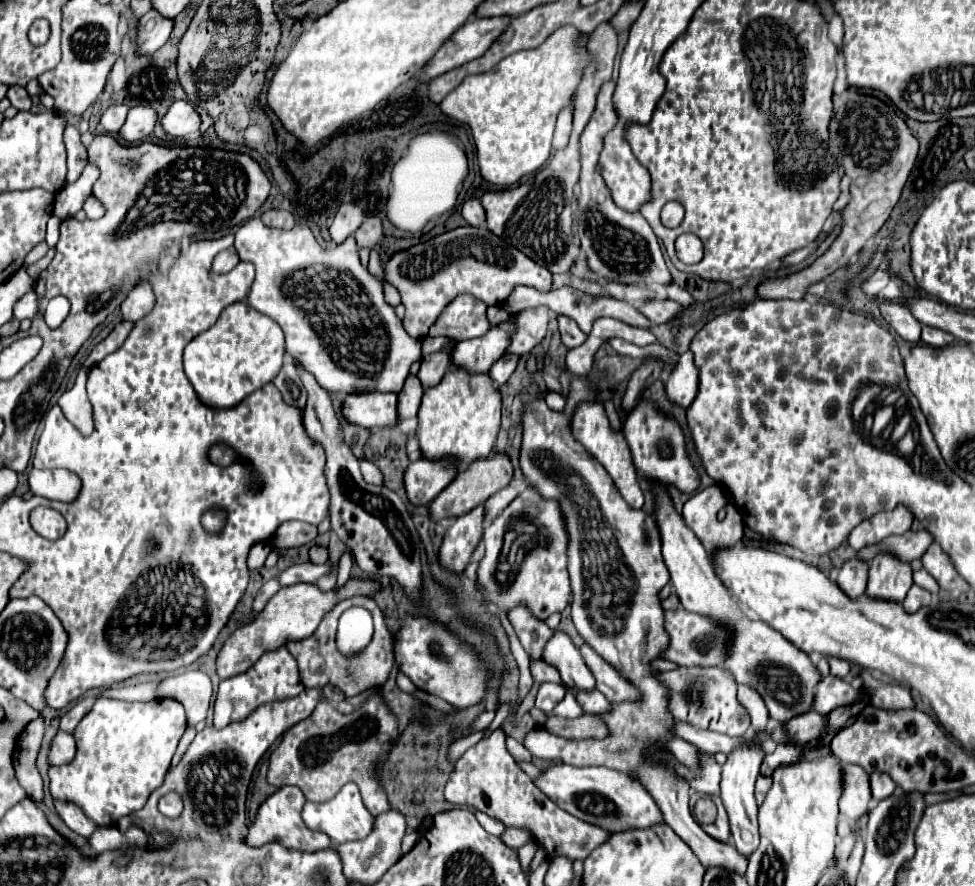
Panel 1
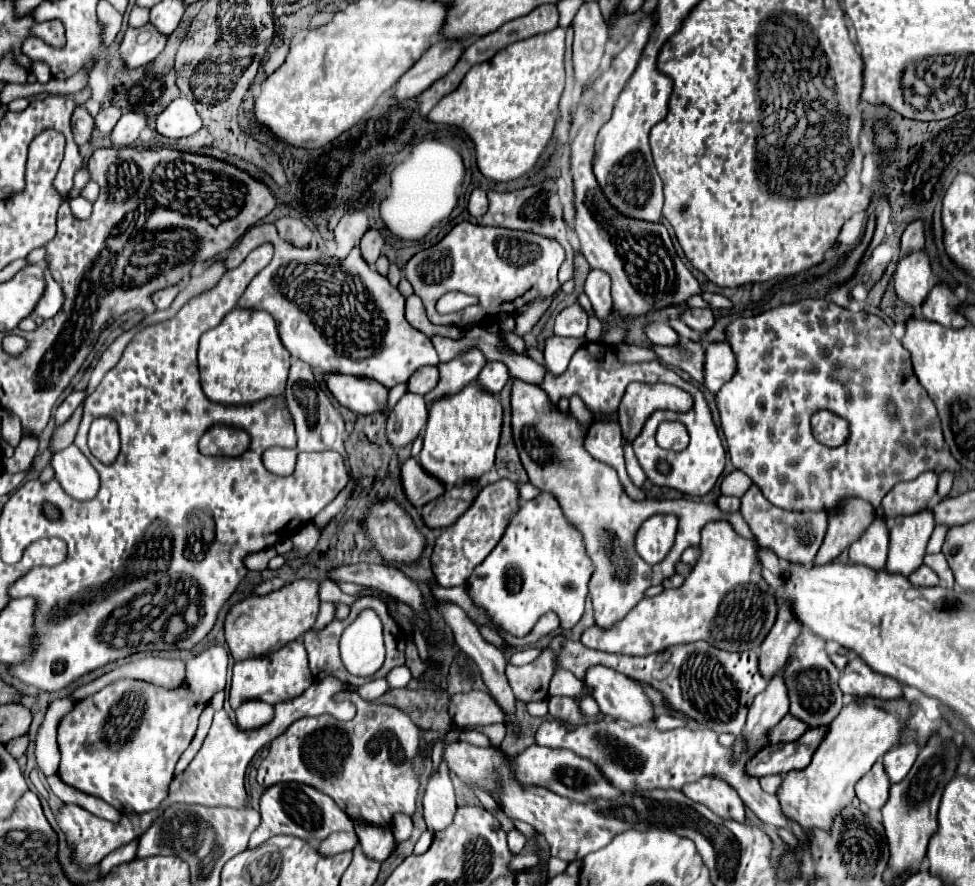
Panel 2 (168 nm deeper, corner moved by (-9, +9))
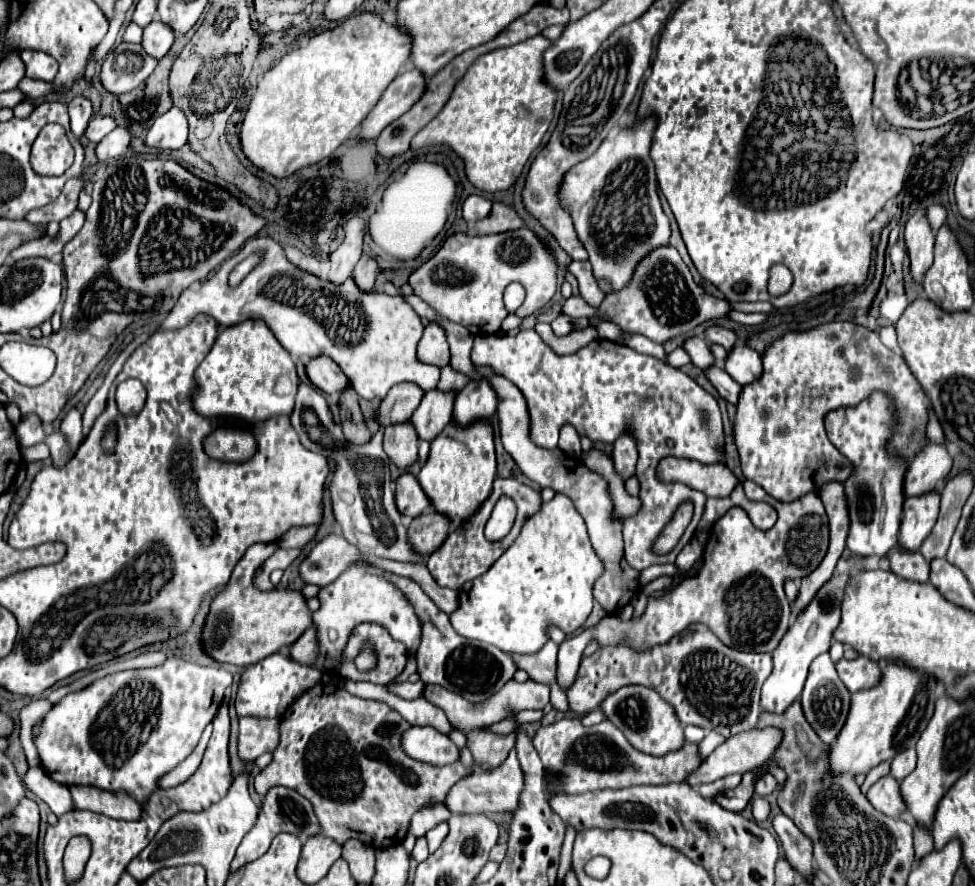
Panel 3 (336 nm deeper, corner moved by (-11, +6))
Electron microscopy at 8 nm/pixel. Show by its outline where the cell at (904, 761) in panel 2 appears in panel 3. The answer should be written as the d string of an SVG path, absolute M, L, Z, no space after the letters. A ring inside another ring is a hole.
M907 749L907 751L899 753L899 755L891 761L891 775L893 775L897 781L905 779L905 777L915 769L915 761L917 761L915 749Z

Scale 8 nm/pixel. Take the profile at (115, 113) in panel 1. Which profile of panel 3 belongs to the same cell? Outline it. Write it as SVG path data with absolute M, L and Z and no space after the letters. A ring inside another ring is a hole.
M97 115L97 117L91 119L85 135L87 135L89 141L99 143L99 141L101 141L105 135L109 135L115 127L117 127L117 123L115 123L113 117L101 117L101 115Z

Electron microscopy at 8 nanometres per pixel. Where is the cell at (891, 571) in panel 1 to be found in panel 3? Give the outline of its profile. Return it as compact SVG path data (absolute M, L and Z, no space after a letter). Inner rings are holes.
M931 491L927 495L905 499L903 503L903 521L899 531L899 549L919 551L923 539L931 535L939 513L939 493Z

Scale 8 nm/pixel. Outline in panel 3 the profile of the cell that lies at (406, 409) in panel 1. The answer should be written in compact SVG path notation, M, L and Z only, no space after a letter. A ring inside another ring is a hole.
M411 421L385 427L383 449L397 467L405 469L417 461L417 443L419 437L415 435L415 427L411 427Z

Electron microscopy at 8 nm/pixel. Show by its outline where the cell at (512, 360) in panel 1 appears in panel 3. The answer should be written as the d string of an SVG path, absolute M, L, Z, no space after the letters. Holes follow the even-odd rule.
M471 381L463 391L457 393L455 397L455 407L453 407L453 419L457 423L469 423L471 419L489 419L497 409L497 395L493 387L485 381Z

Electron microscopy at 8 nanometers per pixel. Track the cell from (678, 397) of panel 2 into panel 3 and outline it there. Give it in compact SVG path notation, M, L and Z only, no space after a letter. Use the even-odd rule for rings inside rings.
M627 431L623 433L613 447L613 463L615 469L621 473L623 479L629 479L635 473L635 463L637 463L637 445L633 435Z

